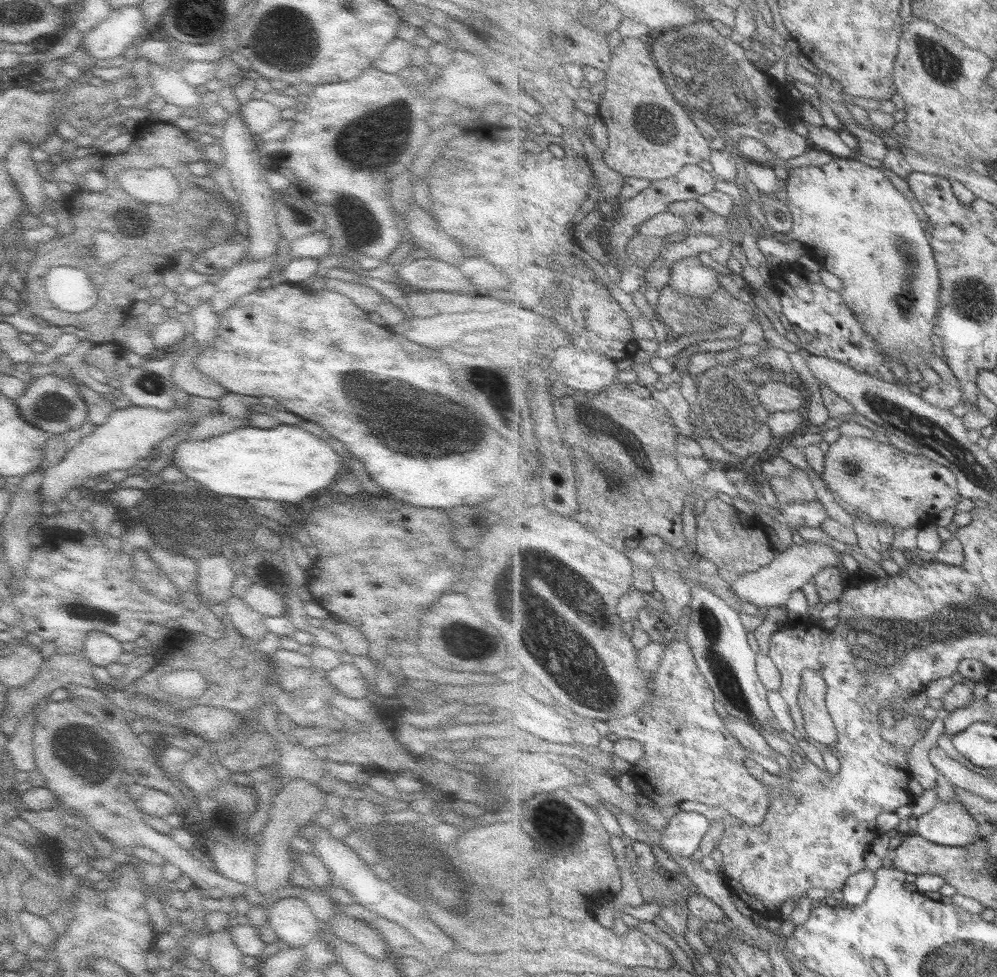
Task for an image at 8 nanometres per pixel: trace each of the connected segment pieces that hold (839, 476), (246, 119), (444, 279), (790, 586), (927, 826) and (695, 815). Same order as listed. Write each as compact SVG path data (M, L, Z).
M841 436L830 444L826 452L822 479L827 488L851 506L851 514L855 512L854 509L859 509L868 513L869 519L873 522L883 522L901 529L917 526L919 522L925 522L925 518L937 517L939 512L957 506L963 498L959 491L956 472L923 454L914 456L897 450L891 444L885 446L867 438Z
M255 96L240 107L240 115L249 132L256 135L273 128L280 120L280 111L275 105L258 100Z
M429 256L401 264L398 267L398 279L419 290L441 292L465 292L469 282L455 266Z
M831 539L822 542L804 542L802 545L791 546L787 550L781 550L776 559L769 565L761 567L755 572L740 576L732 585L732 591L738 604L750 602L759 608L771 608L786 604L789 597L796 590L801 590L807 582L813 582L817 573L828 566L837 566L837 552L832 548Z
M955 797L950 801L939 801L931 812L924 814L916 819L917 835L929 839L931 842L943 846L965 846L979 841L980 823L976 822L975 815L967 809L960 798Z
M681 810L669 821L660 836L661 849L671 856L693 856L711 828L710 820L699 812Z

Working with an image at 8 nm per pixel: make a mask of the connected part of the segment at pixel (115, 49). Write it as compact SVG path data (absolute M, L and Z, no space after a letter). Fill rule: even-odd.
M140 5L123 6L110 11L103 22L85 33L79 47L91 56L93 62L111 62L113 58L124 55L143 27L144 16Z

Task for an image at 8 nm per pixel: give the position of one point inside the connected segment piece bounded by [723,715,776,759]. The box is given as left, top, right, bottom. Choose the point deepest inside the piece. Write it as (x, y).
(747, 734)

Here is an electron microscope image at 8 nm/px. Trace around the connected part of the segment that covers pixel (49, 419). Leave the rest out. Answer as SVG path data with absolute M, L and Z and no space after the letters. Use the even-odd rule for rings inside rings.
M44 374L26 385L23 394L15 399L19 415L25 419L29 425L39 428L49 438L52 435L63 435L68 431L75 431L81 424L87 421L87 406L81 399L79 385L82 383L73 378L73 381L65 381L57 374Z

